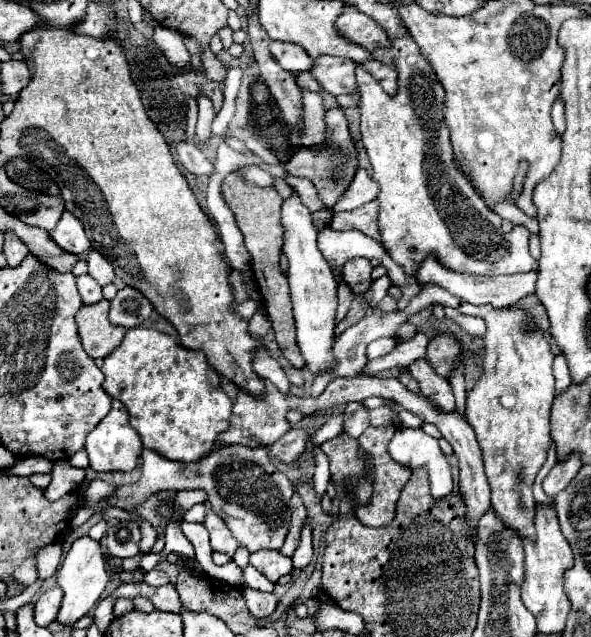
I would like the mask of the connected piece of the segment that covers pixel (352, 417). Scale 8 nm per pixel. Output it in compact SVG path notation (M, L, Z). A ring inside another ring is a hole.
M349 403L343 417L343 431L349 437L359 437L369 427L369 411L363 403Z

